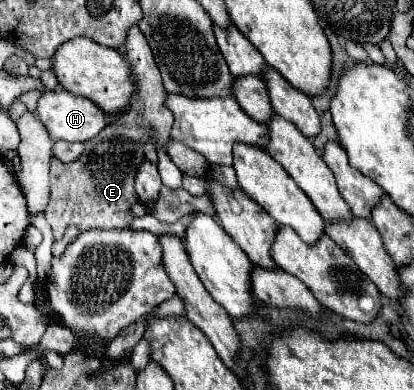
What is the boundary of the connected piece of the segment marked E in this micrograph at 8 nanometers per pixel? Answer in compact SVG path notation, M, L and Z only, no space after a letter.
M138 26L130 28L130 36L126 40L126 58L132 62L132 74L136 78L136 96L134 100L130 102L130 108L126 112L122 112L112 124L114 128L104 128L94 140L88 140L84 142L84 152L78 160L70 162L70 164L64 164L60 162L58 158L52 158L52 170L50 170L50 182L52 182L52 194L50 194L50 208L46 208L46 222L50 224L52 228L52 234L54 234L54 240L62 240L66 230L70 226L76 226L78 228L78 234L80 232L86 232L86 230L118 230L118 228L132 228L132 204L138 202L138 194L134 190L134 178L136 178L136 172L138 168L142 166L146 154L144 154L144 146L150 142L154 144L156 148L158 146L166 146L168 138L170 138L170 128L172 128L172 114L170 110L166 108L166 90L164 90L164 84L162 84L162 76L160 76L160 70L154 62L154 56L152 56L152 50L144 38L144 34L140 32Z

